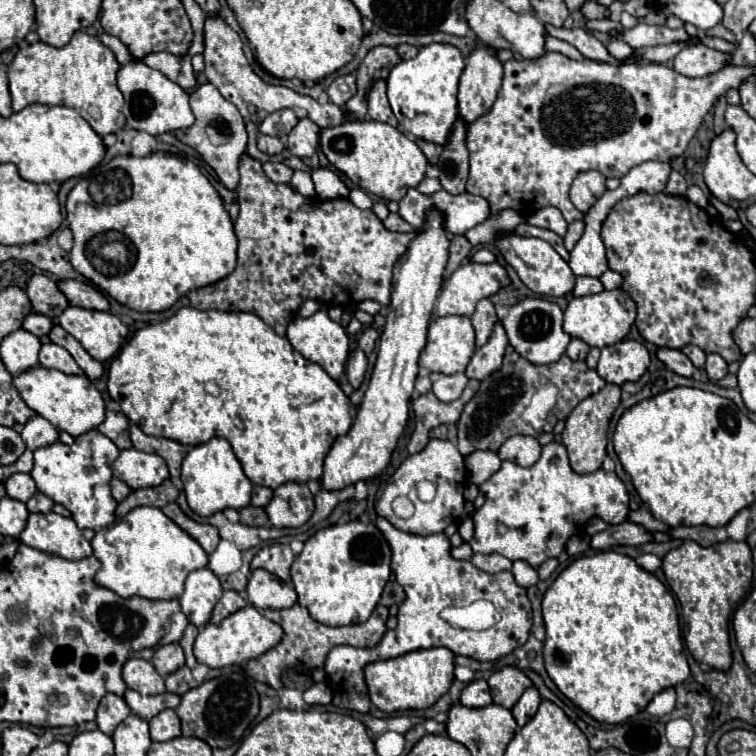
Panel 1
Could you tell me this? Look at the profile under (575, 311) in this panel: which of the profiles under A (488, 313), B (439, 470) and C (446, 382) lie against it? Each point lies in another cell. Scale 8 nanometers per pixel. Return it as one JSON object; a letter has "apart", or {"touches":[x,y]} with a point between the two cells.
{"A":"apart","B":"apart","C":"apart"}

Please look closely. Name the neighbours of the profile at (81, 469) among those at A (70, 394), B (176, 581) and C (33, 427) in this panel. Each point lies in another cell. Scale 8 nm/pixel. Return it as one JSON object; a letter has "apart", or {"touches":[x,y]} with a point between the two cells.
{"A":{"touches":[85,431]},"B":{"touches":[105,526]},"C":{"touches":[46,445]}}

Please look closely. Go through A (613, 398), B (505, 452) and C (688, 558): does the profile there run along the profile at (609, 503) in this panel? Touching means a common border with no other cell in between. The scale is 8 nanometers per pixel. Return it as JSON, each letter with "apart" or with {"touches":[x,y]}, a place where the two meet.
{"A":{"touches":[571,465]},"B":{"touches":[522,465]},"C":"apart"}

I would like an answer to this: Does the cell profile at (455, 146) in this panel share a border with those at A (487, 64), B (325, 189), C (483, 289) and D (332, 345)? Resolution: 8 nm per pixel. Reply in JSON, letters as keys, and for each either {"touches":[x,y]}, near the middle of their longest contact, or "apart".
{"A":{"touches":[463,119]},"B":"apart","C":"apart","D":"apart"}

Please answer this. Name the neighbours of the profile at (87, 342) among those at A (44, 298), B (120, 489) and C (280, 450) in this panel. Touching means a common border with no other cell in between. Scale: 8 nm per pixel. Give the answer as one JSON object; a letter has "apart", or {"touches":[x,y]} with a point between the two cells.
{"A":{"touches":[63,311]},"B":"apart","C":{"touches":[121,347]}}

